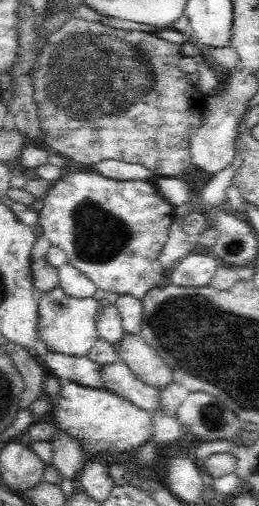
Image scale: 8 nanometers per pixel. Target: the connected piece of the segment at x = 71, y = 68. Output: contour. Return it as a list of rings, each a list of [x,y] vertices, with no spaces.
[[[69,18],[66,22],[63,22],[43,42],[43,46],[38,53],[38,61],[35,63],[34,101],[38,107],[41,132],[43,132],[42,140],[51,149],[55,149],[58,155],[63,158],[68,157],[71,161],[83,163],[83,165],[99,163],[99,161],[105,161],[105,159],[123,159],[127,163],[140,163],[158,176],[176,176],[183,173],[192,163],[190,137],[197,129],[199,121],[201,121],[202,111],[205,110],[206,96],[198,91],[196,85],[190,80],[190,74],[177,66],[177,61],[184,56],[181,46],[181,44],[169,42],[161,37],[151,35],[151,33],[145,33],[145,31],[115,29],[115,27],[107,27],[99,21],[91,21],[87,18]]]

